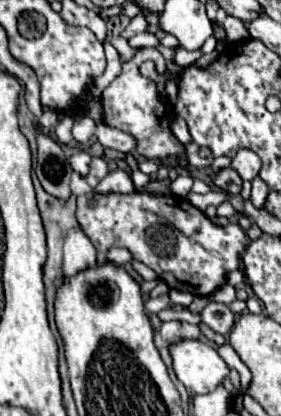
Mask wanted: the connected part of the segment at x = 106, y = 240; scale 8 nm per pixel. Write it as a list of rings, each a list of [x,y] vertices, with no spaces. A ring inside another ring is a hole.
[[[134,193],[134,195],[100,195],[96,209],[88,209],[88,195],[78,197],[78,223],[82,225],[84,233],[90,237],[94,247],[100,253],[106,253],[110,247],[126,247],[134,259],[148,265],[156,275],[172,289],[190,291],[192,295],[210,295],[216,287],[226,283],[226,273],[240,267],[240,253],[246,249],[246,235],[238,223],[228,223],[226,227],[220,227],[212,223],[200,209],[196,209],[188,199],[178,199],[174,195],[150,195],[150,193]],[[182,209],[190,209],[198,213],[198,229],[196,235],[188,235],[182,229],[176,227],[176,221],[182,221],[182,215],[186,215]]]

